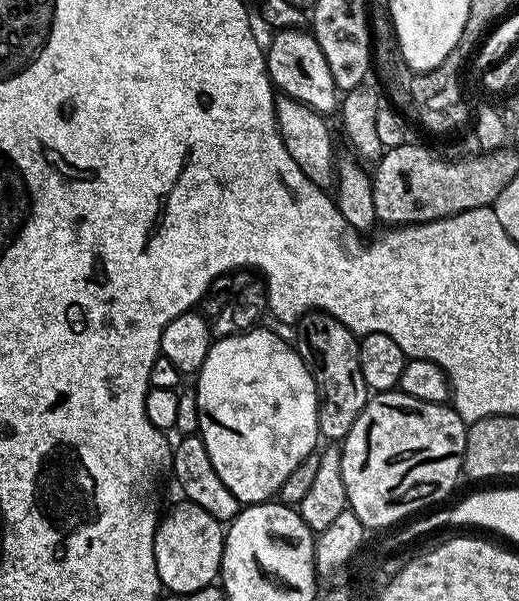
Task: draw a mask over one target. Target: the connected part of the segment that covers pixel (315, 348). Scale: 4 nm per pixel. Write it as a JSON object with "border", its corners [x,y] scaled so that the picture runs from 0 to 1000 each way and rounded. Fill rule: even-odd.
{"border":[[[595,519],[570,537],[568,581],[592,606],[611,641],[611,712],[626,732],[663,732],[676,719],[676,705],[699,686],[715,661],[709,639],[699,632],[699,612],[692,606],[696,572],[682,556],[651,529],[624,519]]]}

